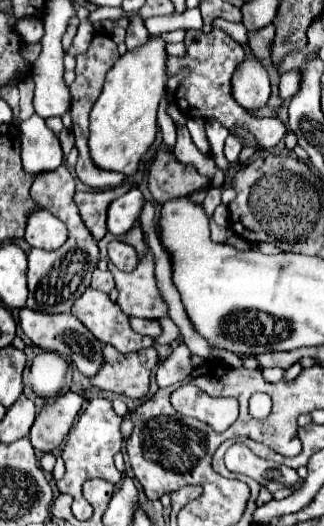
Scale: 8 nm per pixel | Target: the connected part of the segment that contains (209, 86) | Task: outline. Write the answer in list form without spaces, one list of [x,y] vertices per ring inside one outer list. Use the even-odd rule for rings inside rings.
[[[213,28],[209,33],[203,31],[187,31],[185,33],[185,55],[183,57],[169,57],[167,59],[167,77],[179,75],[183,69],[189,69],[189,75],[181,79],[175,101],[177,107],[187,117],[215,117],[219,122],[231,130],[234,127],[247,127],[257,139],[259,149],[275,147],[281,137],[287,133],[285,125],[277,117],[251,117],[245,109],[241,109],[231,97],[231,75],[235,67],[245,59],[245,51],[239,43],[235,43],[229,35]]]

